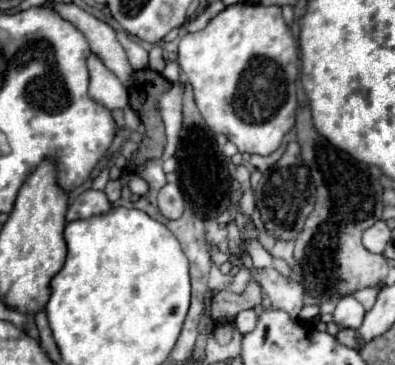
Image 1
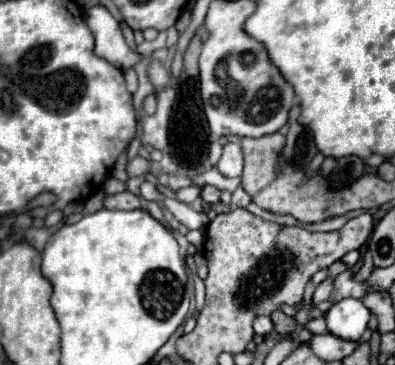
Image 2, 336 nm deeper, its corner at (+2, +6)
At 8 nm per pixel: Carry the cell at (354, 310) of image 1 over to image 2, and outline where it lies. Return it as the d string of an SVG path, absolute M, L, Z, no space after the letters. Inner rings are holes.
M342 299L326 315L328 331L346 341L360 341L368 327L370 313L360 299Z

